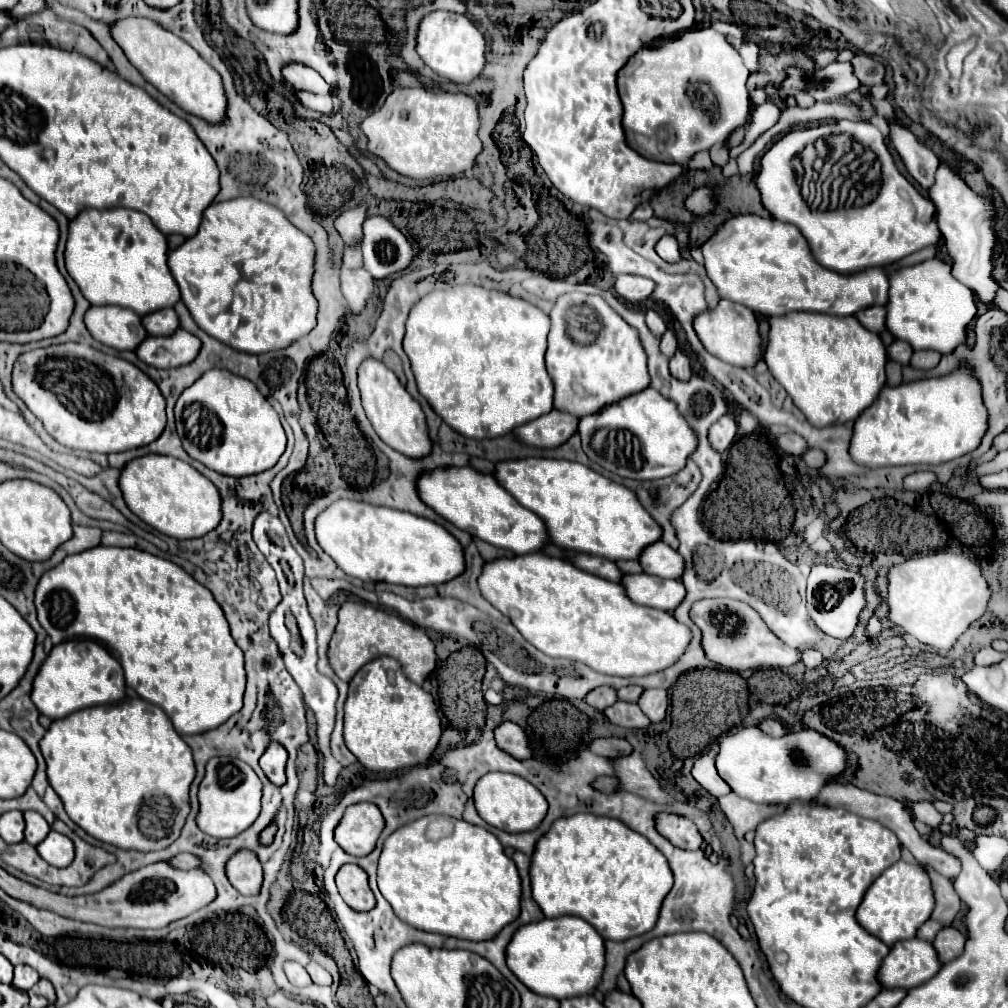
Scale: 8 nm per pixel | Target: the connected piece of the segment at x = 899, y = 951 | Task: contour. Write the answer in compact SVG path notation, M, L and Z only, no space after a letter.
M910 938L896 942L890 954L882 962L880 982L884 988L914 988L928 982L942 962L932 942L922 938Z

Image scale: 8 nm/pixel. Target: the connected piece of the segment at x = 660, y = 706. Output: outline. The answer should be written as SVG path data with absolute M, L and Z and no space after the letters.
M644 690L638 706L652 722L662 722L668 710L668 694L666 690Z

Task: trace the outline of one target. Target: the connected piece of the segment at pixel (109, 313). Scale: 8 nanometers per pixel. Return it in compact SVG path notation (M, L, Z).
M90 306L84 322L98 342L114 350L134 352L148 338L140 316L120 306Z

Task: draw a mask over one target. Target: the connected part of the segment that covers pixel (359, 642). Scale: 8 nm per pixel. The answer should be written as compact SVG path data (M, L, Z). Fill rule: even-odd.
M360 600L344 602L338 612L338 626L328 648L330 666L334 668L338 678L342 678L344 682L350 682L364 664L380 656L396 658L402 664L404 674L420 686L426 682L428 674L436 668L434 642L428 638L424 628L414 626L396 614L388 614L382 608L368 606L366 602L360 602Z

